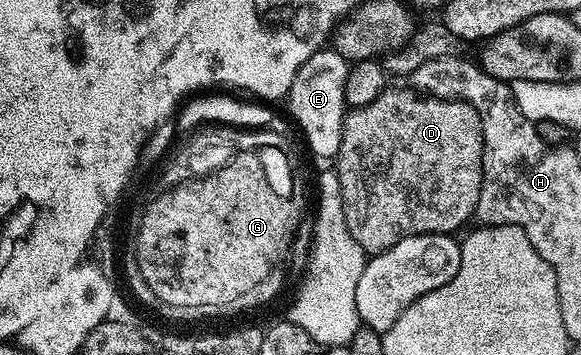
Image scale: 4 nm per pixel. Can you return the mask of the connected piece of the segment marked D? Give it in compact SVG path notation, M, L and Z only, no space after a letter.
M387 88L372 104L364 108L353 108L343 120L343 138L340 140L339 152L336 157L336 173L340 180L340 192L343 194L344 216L348 232L360 244L367 255L383 254L388 248L400 244L408 236L417 234L453 235L469 218L475 217L480 200L480 184L482 183L482 129L478 114L466 102L449 102L442 98L432 98L414 93L406 88L394 90Z

